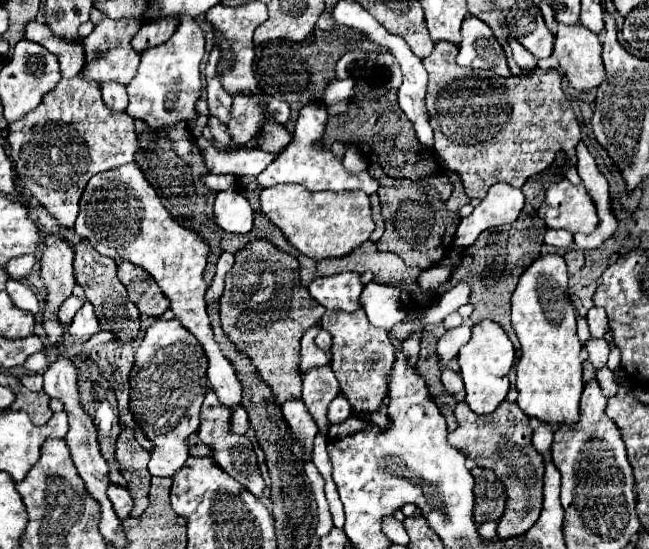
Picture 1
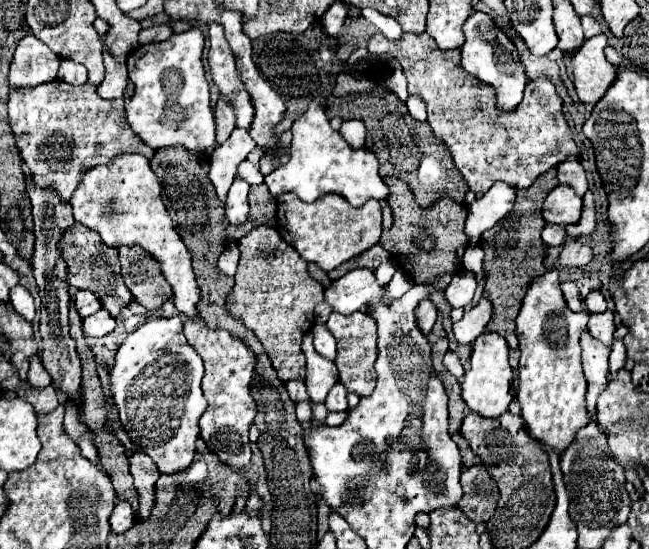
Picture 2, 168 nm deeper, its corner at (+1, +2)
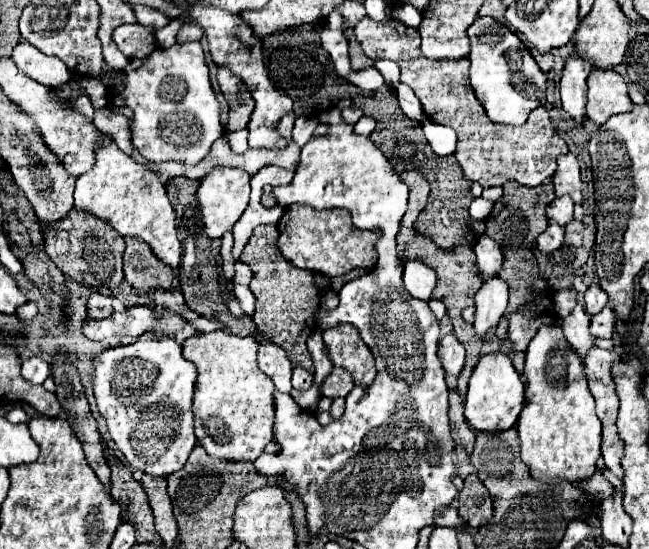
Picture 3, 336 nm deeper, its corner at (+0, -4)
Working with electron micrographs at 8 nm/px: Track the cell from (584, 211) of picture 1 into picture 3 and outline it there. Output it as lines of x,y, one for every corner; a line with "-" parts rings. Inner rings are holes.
560,196
560,198
554,198
548,208
546,208
546,214
550,220
558,222
560,226
566,226
572,218
574,218
574,202
570,196

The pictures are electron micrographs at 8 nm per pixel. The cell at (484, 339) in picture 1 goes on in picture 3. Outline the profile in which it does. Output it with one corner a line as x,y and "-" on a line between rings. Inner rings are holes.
502,352
486,354
480,358
478,366
472,372
468,394
464,400
466,420
476,432
502,432
516,424
522,408
526,404
524,396
524,382
520,380
518,372
514,370
510,356

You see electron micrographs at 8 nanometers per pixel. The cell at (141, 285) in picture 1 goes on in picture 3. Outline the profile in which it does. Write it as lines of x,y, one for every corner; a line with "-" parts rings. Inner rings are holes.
124,238
124,278
138,290
150,292
154,288
172,290
174,270
154,256
150,246
140,238

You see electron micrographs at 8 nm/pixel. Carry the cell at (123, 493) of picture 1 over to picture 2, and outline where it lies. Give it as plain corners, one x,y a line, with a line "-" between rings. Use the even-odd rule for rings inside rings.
117,500
115,508
113,508
113,514
111,514
111,530
113,532
125,532
131,524
133,524
135,516
133,516
133,508
127,500

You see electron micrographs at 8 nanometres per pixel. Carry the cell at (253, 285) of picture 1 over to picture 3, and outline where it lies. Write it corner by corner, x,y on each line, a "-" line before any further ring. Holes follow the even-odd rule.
272,224
258,226
248,244
242,250
240,262
248,264
254,270
254,278
250,282
250,290
256,296
256,312
252,320
266,340
278,344
290,358
292,366
302,366
308,372
314,372
312,358
306,350
306,338
316,330
314,312
320,306
320,290
314,286
314,276
308,270
300,270
294,264
286,262
282,254
276,250
278,228

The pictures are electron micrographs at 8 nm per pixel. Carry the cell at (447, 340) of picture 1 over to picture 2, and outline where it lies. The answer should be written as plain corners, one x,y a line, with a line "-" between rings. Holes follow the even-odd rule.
481,298
477,306
465,310
465,316
453,324
453,334
459,344
471,344
485,332
485,324
491,320
491,302

